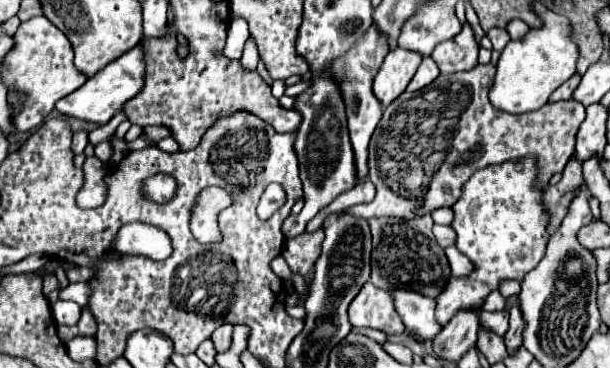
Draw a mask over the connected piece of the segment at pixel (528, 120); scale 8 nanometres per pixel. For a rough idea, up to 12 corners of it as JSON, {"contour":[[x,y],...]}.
{"contour":[[494,65],[440,75],[384,109],[376,199],[356,217],[452,207],[482,167],[562,171],[586,111],[490,107]]}

